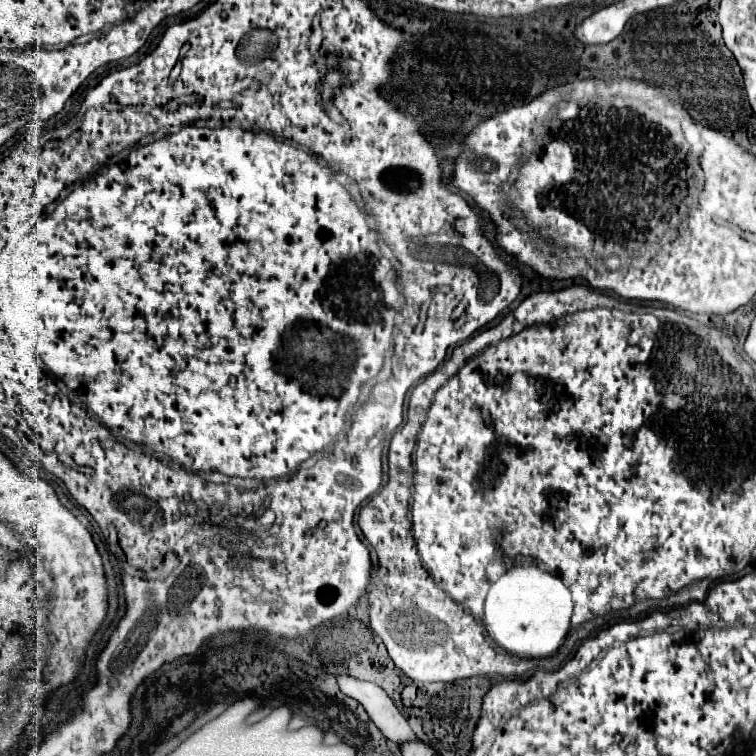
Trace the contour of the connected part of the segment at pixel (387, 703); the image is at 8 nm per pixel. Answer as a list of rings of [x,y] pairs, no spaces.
[[[337,676],[337,684],[343,694],[355,698],[373,724],[395,744],[403,744],[405,740],[415,740],[417,736],[409,728],[405,716],[395,708],[393,700],[387,696],[387,692],[373,684],[373,682],[363,682],[353,676]]]

